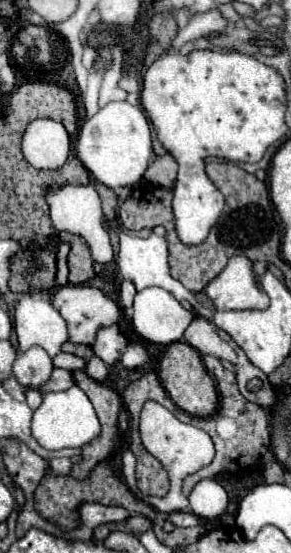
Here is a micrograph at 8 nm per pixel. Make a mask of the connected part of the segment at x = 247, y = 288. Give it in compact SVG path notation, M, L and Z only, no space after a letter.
M243 255L231 257L225 269L205 287L205 293L217 311L265 309L269 305L267 293L257 285L253 263Z

